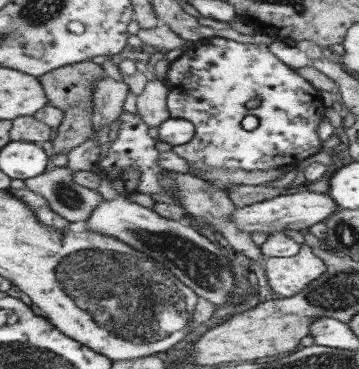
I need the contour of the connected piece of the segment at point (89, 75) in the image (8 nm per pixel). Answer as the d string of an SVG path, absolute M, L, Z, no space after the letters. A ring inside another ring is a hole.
M92 61L81 62L78 64L73 64L70 66L70 75L72 73L78 73L78 81L72 81L72 87L80 87L80 89L72 89L68 91L68 66L56 70L50 74L43 75L40 80L42 81L43 89L47 92L47 97L50 100L50 103L54 107L58 107L64 110L65 118L62 122L62 125L57 128L56 134L54 134L54 146L52 149L52 155L58 154L58 152L70 153L72 149L86 143L94 129L92 127L93 117L95 115L95 84L98 79L105 77L104 69L102 65L98 63L92 63ZM52 74L54 74L54 79L58 83L58 91L54 93L54 79L52 79ZM76 83L76 85L74 85Z

